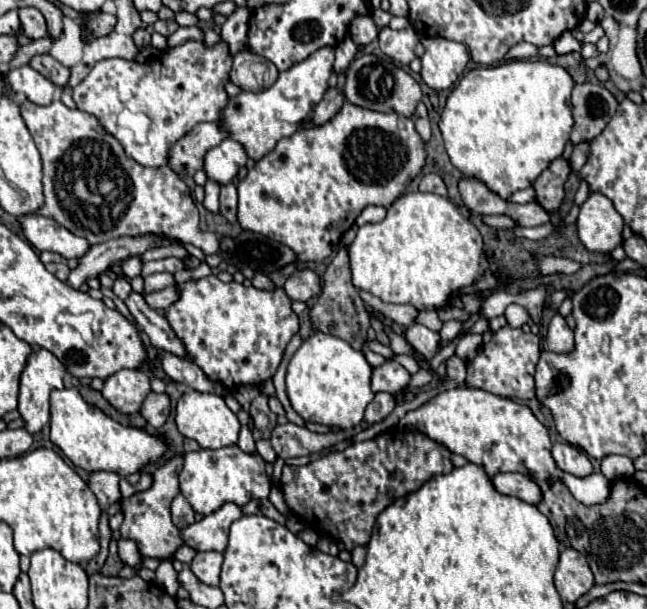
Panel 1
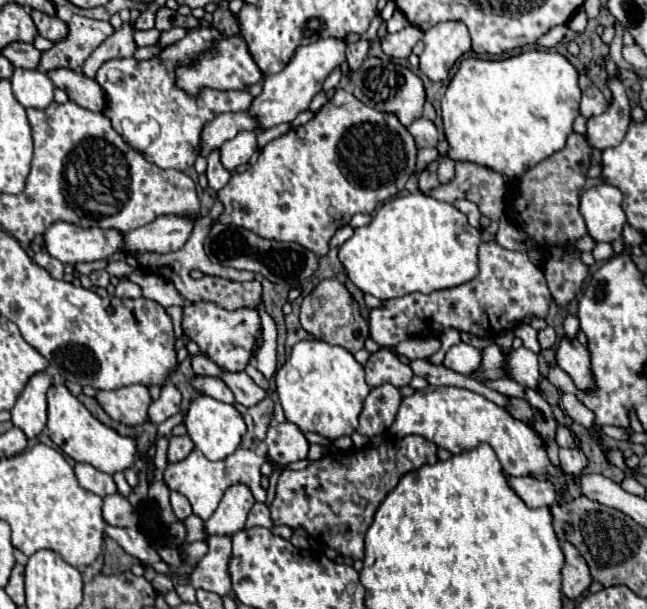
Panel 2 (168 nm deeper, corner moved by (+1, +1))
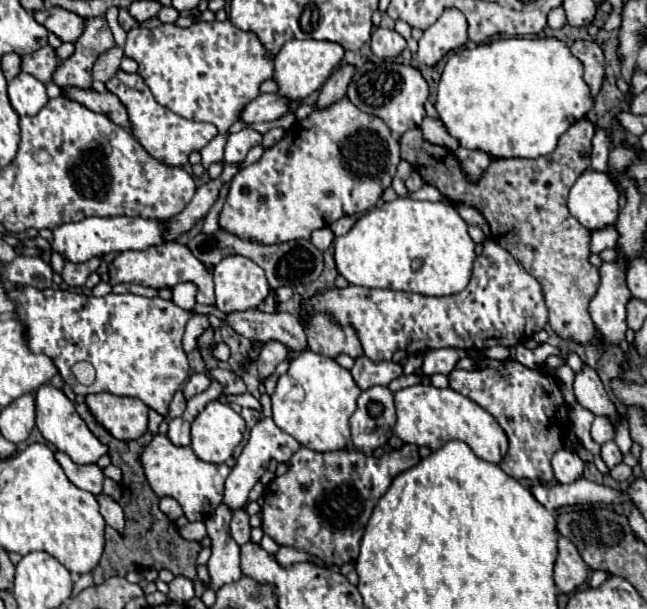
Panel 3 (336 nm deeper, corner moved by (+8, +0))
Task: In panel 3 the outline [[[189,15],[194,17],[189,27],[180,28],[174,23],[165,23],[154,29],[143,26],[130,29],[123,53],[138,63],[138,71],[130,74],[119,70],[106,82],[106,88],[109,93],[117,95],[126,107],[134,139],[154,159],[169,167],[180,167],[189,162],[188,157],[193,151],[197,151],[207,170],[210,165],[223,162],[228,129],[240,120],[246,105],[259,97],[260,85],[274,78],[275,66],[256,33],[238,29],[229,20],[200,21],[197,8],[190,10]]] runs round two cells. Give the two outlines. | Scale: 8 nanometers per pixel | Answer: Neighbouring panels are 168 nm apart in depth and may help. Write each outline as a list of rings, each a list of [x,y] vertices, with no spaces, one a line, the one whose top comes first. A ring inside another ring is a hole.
[[[197,8],[190,10],[189,15],[194,17],[194,22],[189,27],[180,28],[174,23],[165,23],[154,29],[146,29],[143,26],[130,29],[127,32],[123,53],[138,63],[138,76],[142,77],[160,105],[180,117],[209,122],[217,127],[218,135],[199,151],[202,157],[201,163],[207,170],[210,165],[223,162],[228,129],[235,121],[240,120],[246,105],[259,97],[260,85],[267,79],[274,78],[275,66],[273,58],[270,58],[266,46],[260,42],[256,33],[238,29],[229,20],[215,20],[210,23],[200,21],[198,19],[200,11]]]
[[[119,70],[110,81],[106,82],[106,88],[109,93],[117,95],[120,102],[126,107],[134,139],[154,159],[169,167],[186,165],[189,162],[188,157],[193,151],[201,151],[208,143],[211,143],[211,139],[218,135],[218,129],[214,124],[188,120],[160,105],[138,73],[130,74]]]

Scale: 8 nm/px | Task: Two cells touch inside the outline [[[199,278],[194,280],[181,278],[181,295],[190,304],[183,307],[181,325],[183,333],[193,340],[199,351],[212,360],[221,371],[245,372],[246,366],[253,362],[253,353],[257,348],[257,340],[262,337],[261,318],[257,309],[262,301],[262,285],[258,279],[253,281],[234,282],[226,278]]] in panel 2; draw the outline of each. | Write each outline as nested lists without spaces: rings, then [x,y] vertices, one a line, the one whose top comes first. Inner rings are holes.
[[[181,278],[181,295],[189,303],[211,301],[225,309],[258,308],[262,285],[258,279],[234,282],[226,278]]]
[[[211,301],[190,303],[183,307],[181,325],[183,333],[193,340],[199,351],[212,360],[221,371],[245,372],[246,366],[253,362],[257,340],[262,337],[261,318],[258,308],[242,307],[225,309]]]

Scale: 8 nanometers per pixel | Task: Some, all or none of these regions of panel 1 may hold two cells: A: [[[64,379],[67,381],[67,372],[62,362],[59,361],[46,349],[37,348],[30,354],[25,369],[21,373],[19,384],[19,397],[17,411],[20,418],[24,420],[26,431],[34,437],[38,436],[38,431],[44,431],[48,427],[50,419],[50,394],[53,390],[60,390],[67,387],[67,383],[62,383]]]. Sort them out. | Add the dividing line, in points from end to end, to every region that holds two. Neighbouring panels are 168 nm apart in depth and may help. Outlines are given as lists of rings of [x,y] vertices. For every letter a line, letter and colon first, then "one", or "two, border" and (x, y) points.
A: one

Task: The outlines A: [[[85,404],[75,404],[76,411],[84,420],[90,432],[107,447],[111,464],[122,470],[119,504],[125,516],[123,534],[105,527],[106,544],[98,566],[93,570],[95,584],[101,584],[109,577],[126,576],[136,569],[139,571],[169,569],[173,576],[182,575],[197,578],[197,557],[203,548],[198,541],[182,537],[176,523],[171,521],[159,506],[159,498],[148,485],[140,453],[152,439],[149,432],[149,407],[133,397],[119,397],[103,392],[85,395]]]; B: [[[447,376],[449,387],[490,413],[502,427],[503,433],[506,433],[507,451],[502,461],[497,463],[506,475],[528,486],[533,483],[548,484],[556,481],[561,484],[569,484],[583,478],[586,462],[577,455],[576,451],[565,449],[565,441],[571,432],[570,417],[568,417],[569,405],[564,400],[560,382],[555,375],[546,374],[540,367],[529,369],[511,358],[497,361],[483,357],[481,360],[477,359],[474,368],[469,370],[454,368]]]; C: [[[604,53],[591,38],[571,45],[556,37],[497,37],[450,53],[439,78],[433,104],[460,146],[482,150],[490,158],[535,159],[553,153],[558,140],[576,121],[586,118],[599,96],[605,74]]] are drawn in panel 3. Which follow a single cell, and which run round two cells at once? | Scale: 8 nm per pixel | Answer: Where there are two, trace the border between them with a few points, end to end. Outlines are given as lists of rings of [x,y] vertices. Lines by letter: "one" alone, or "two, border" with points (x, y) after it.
A: two, border (85, 403), (91, 415), (114, 437), (120, 440), (133, 440), (148, 432)
B: two, border (564, 448), (560, 448), (550, 459), (550, 465), (556, 480)
C: two, border (570, 45), (571, 52), (582, 64), (583, 80), (595, 97)

